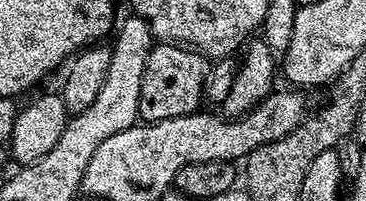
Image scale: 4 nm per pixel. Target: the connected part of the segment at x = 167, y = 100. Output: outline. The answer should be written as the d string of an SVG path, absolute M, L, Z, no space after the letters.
M174 43L152 46L145 61L145 73L141 77L139 119L149 124L196 114L202 108L199 106L205 103L208 70L208 60L197 51L184 49Z

